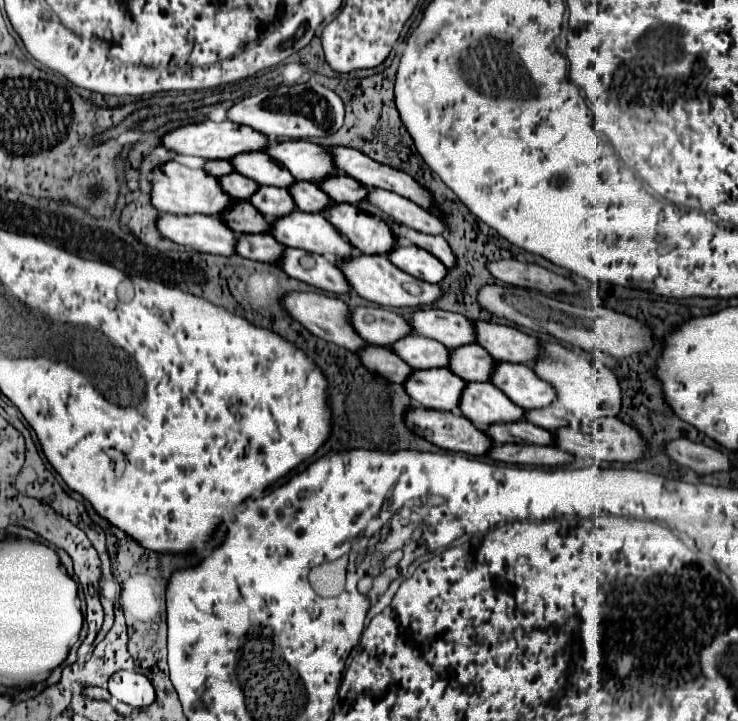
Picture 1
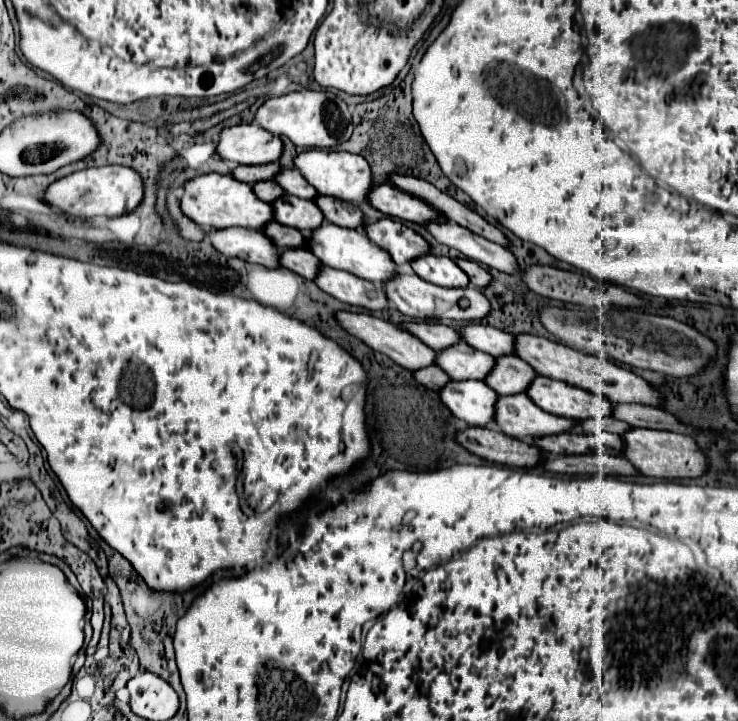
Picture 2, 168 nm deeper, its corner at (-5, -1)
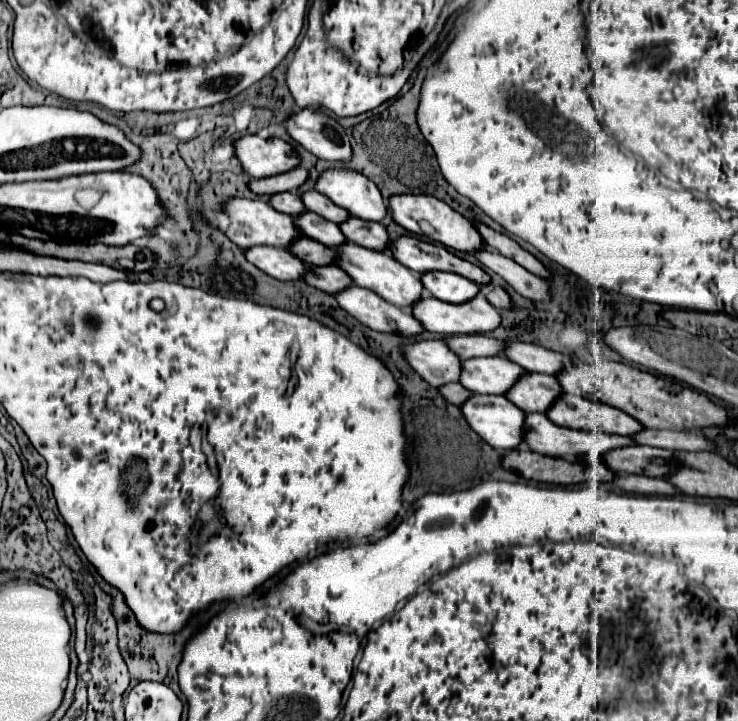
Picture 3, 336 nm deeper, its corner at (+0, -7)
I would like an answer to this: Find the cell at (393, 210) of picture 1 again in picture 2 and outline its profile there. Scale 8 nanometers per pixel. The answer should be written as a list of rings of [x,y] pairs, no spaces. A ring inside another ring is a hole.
[[[428,221],[424,227],[436,241],[458,249],[462,255],[466,255],[472,261],[494,267],[494,269],[504,271],[504,273],[516,273],[518,271],[518,263],[506,247],[492,243],[492,241],[488,241],[476,233],[470,233],[468,229],[460,227],[458,223]]]

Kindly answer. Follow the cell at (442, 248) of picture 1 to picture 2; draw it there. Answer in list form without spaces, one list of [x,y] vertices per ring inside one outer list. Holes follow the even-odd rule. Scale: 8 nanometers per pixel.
[[[456,257],[454,261],[470,277],[470,283],[474,283],[476,287],[482,287],[482,285],[490,283],[490,273],[482,265],[478,265],[478,263],[470,261],[470,259],[460,259],[460,257]]]

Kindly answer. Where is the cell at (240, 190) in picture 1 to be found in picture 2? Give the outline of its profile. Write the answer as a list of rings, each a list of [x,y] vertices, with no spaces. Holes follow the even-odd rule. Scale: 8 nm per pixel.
[[[258,181],[252,185],[254,187],[254,193],[258,199],[266,201],[266,203],[272,203],[276,201],[278,197],[282,197],[282,189],[278,189],[278,185],[274,185],[274,181]]]

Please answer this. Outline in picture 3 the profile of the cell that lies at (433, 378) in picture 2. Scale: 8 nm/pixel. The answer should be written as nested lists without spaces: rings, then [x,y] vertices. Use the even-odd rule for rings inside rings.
[[[449,383],[447,387],[439,387],[441,395],[445,395],[445,399],[449,399],[453,405],[463,405],[473,393],[469,389],[465,389],[461,383]]]

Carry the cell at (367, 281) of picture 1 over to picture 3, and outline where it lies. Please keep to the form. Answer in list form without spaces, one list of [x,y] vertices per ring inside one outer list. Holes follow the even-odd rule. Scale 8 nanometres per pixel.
[[[479,293],[475,299],[471,299],[469,303],[461,303],[461,305],[453,305],[453,303],[445,303],[445,301],[437,301],[435,297],[423,297],[421,301],[417,301],[411,309],[411,313],[415,315],[415,319],[419,319],[427,331],[439,333],[439,335],[469,335],[469,333],[487,333],[487,331],[495,331],[501,325],[501,313],[487,301],[483,293]]]

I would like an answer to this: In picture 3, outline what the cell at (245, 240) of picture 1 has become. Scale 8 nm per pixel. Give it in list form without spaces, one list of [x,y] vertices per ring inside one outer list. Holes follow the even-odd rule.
[[[311,267],[309,275],[305,277],[305,283],[329,291],[331,295],[337,295],[353,285],[353,279],[341,269],[341,267]]]

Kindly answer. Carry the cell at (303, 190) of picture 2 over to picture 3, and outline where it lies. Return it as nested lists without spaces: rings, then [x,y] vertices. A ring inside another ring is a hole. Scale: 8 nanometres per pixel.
[[[309,191],[309,193],[305,193],[301,199],[303,199],[307,211],[313,211],[313,213],[317,213],[317,215],[321,215],[321,217],[325,217],[325,219],[337,223],[337,225],[345,223],[345,221],[351,217],[349,211],[345,211],[345,209],[339,207],[339,205],[335,205],[329,197],[321,195],[319,191]]]

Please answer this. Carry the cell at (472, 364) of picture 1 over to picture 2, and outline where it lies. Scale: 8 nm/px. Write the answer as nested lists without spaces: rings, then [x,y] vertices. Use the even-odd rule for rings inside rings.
[[[502,355],[494,359],[494,367],[486,375],[484,383],[494,389],[498,395],[514,395],[524,393],[526,385],[530,385],[534,375],[534,369],[526,365],[516,355]]]

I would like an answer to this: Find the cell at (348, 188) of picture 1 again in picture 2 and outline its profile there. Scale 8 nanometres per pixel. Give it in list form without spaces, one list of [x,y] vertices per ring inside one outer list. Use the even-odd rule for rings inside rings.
[[[384,183],[384,185],[374,185],[368,193],[368,203],[382,211],[384,215],[390,217],[398,217],[404,221],[414,221],[418,225],[422,225],[422,221],[440,221],[442,217],[438,215],[438,211],[430,209],[430,205],[426,205],[424,201]]]

